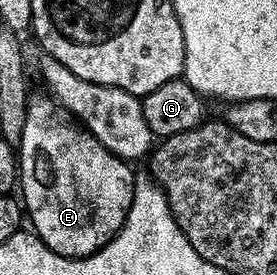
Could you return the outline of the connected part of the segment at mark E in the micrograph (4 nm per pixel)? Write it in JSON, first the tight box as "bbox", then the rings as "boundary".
{"bbox":[16,95,135,258],"boundary":[[[41,95],[29,101],[23,138],[16,147],[20,192],[22,188],[20,200],[34,235],[56,254],[75,258],[91,256],[120,230],[132,206],[135,173],[130,172],[131,165],[127,161],[109,152],[91,132],[87,132],[67,108],[61,108],[49,95]]]}

